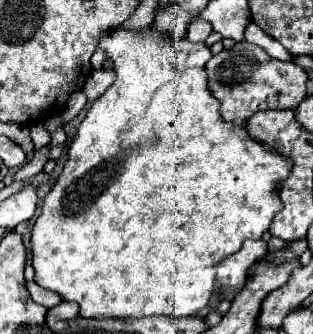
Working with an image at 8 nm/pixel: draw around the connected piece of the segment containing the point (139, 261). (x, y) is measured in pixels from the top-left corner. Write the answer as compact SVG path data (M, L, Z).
M154 25L140 29L124 29L114 27L106 31L100 39L100 47L108 53L114 63L116 79L106 89L106 93L92 103L84 121L80 123L76 137L68 147L68 161L58 183L46 195L42 205L42 215L36 219L32 227L32 253L34 253L34 269L36 283L44 289L56 291L64 301L76 301L84 317L146 317L146 315L174 315L174 317L190 317L202 311L208 305L208 299L214 291L214 265L222 261L226 255L236 253L246 239L260 239L264 231L268 231L272 217L282 209L282 201L274 187L286 181L290 175L290 163L282 159L282 155L274 155L266 143L258 143L258 139L250 139L246 131L246 123L226 123L220 117L220 103L210 95L206 61L212 57L210 47L206 43L192 43L186 37L172 39L168 33L158 31Z

